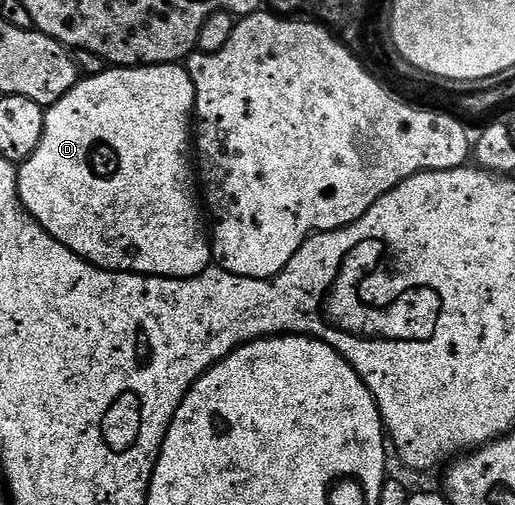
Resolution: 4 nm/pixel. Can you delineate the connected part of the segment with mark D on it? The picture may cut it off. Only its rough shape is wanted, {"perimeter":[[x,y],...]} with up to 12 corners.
{"perimeter":[[181,64],[45,110],[30,216],[100,270],[197,278],[213,248]]}

